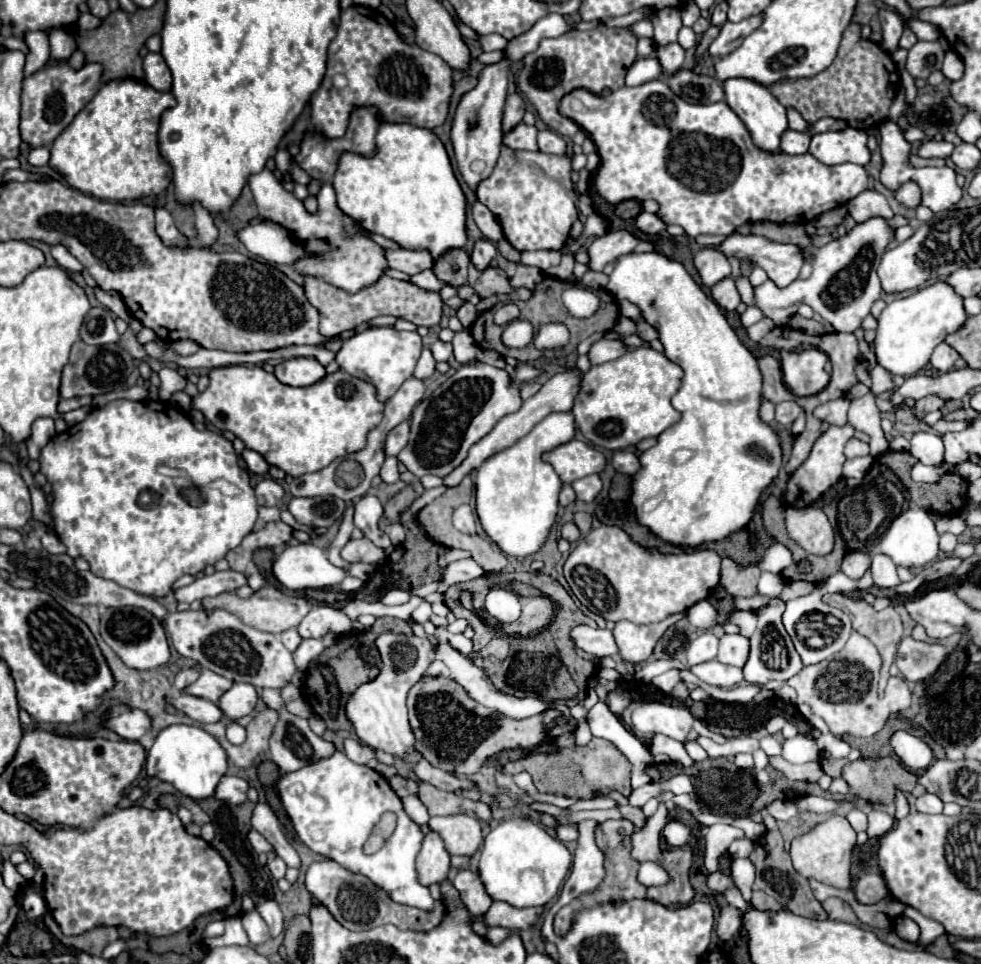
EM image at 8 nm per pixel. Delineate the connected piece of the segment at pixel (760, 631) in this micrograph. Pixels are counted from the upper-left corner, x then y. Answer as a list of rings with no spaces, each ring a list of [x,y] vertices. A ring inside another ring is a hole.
[[[762,571],[760,579],[758,579],[758,595],[766,597],[766,603],[756,611],[758,615],[758,627],[750,637],[750,659],[744,667],[744,679],[748,683],[758,683],[758,685],[766,685],[772,679],[782,679],[788,681],[790,677],[794,677],[800,669],[802,669],[802,661],[800,655],[796,653],[790,635],[786,633],[784,625],[782,625],[782,609],[784,601],[780,599],[782,589],[786,587],[786,579],[782,575],[774,575],[774,573],[766,573]],[[774,647],[784,647],[784,653],[776,653]]]

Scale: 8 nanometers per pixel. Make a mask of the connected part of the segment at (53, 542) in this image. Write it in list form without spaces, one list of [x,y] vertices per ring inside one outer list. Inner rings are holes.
[[[40,533],[40,541],[42,541],[42,547],[52,555],[62,555],[66,551],[66,547],[50,533]]]

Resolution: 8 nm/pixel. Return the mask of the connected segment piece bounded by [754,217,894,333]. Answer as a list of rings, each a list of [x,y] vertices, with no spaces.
[[[874,217],[866,223],[858,223],[844,237],[834,239],[832,243],[816,249],[816,253],[812,255],[814,271],[806,281],[798,279],[786,285],[786,289],[778,289],[774,281],[768,279],[762,285],[754,287],[754,303],[778,327],[784,327],[786,319],[798,311],[798,305],[806,303],[814,309],[814,313],[820,313],[826,321],[830,321],[836,331],[852,333],[854,329],[860,327],[862,319],[870,315],[872,303],[882,293],[876,269],[880,265],[888,241],[892,239],[894,231],[880,217]]]

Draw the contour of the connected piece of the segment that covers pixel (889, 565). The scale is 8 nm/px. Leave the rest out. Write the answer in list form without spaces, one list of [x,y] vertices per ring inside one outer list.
[[[876,553],[872,555],[872,579],[874,585],[880,589],[894,589],[900,585],[900,579],[896,575],[896,565],[890,561],[890,557]]]

